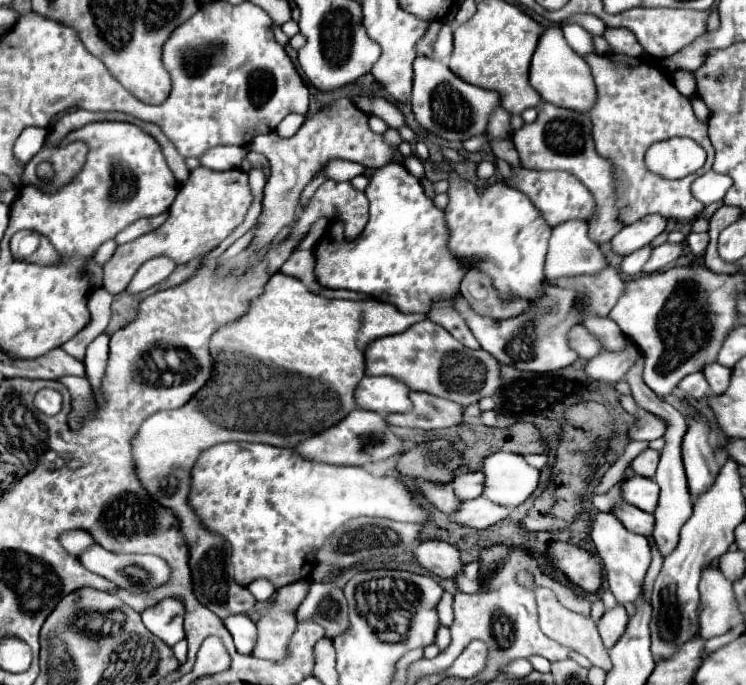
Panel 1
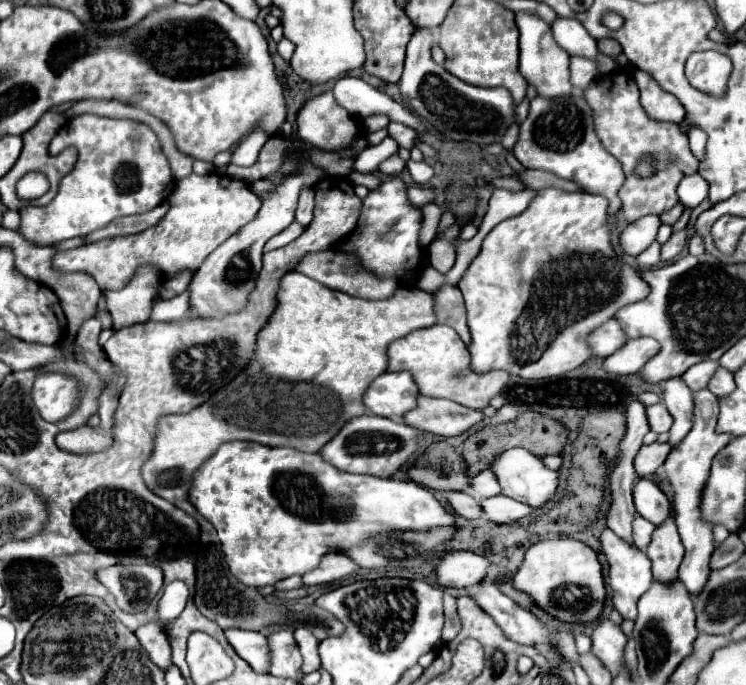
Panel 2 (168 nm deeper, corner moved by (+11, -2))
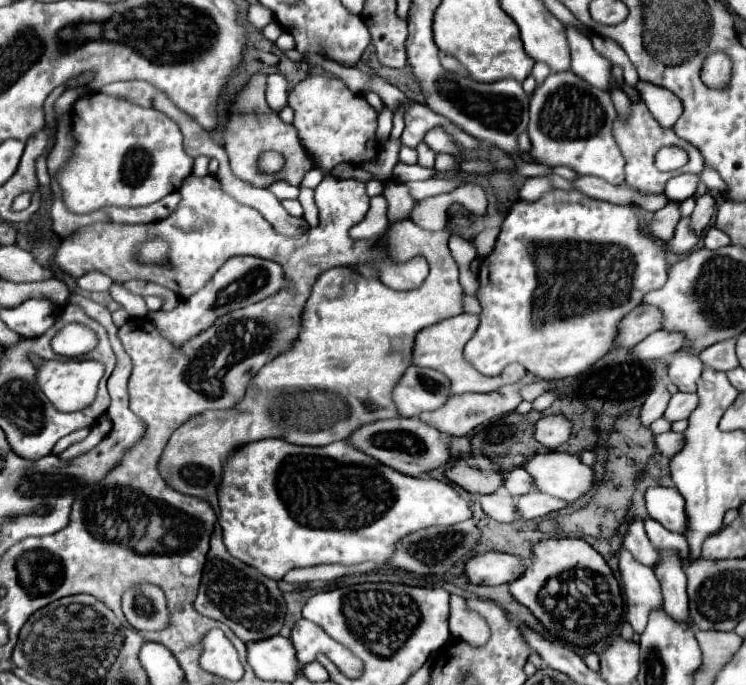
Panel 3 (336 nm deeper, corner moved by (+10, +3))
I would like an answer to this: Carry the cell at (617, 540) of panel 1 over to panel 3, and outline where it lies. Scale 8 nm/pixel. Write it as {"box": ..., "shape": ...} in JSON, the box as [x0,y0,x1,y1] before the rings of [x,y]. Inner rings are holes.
{"box":[617,547,663,633],"shape":[[[625,547],[619,549],[617,557],[625,599],[625,619],[633,625],[635,633],[641,633],[647,625],[649,611],[663,605],[659,581],[653,569],[641,565]]]}

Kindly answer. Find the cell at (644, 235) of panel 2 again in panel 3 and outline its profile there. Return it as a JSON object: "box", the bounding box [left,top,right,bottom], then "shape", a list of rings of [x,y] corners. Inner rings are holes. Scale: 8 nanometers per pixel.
{"box":[649,201,679,241],"shape":[[[671,201],[669,205],[665,205],[653,215],[649,223],[649,233],[659,241],[667,241],[673,237],[673,229],[677,221],[679,221],[679,203]]]}

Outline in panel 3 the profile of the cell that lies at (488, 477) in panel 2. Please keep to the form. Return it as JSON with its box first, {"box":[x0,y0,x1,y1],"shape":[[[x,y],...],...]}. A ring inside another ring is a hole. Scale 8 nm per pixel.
{"box":[503,467,531,497],"shape":[[[519,467],[519,469],[511,469],[505,473],[505,481],[503,487],[507,493],[511,493],[513,497],[525,495],[531,491],[531,477]]]}

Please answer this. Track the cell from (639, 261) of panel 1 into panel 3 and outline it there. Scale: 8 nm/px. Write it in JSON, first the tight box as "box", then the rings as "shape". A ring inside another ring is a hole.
{"box":[665,219,699,255],"shape":[[[681,219],[677,223],[677,229],[675,229],[673,239],[669,239],[665,243],[665,247],[673,255],[683,255],[683,253],[689,253],[697,245],[697,241],[699,241],[699,237],[689,231],[689,219]]]}

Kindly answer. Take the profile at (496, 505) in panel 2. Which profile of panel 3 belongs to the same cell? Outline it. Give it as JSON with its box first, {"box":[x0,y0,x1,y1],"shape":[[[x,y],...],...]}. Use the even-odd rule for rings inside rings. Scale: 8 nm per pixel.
{"box":[515,493,569,519],"shape":[[[525,493],[521,497],[515,499],[515,505],[517,505],[517,511],[523,519],[539,519],[539,517],[545,517],[553,511],[559,511],[563,507],[567,507],[569,503],[567,501],[561,501],[561,499],[555,499],[555,497],[549,497],[549,495],[543,495],[543,493]]]}

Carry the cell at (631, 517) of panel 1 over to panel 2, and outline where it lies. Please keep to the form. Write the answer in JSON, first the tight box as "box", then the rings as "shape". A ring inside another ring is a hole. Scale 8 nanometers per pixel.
{"box":[632,514,656,550],"shape":[[[636,514],[632,536],[634,536],[634,542],[636,542],[636,546],[638,546],[640,550],[646,550],[646,548],[648,548],[654,528],[656,528],[656,526],[652,526],[648,520],[644,520],[640,514]]]}

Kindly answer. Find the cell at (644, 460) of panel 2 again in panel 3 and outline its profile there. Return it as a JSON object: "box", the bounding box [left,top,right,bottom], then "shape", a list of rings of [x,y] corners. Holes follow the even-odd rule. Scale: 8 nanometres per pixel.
{"box":[655,433,683,457],"shape":[[[661,433],[661,435],[655,435],[655,451],[665,455],[665,457],[673,457],[673,453],[677,453],[681,449],[681,443],[683,443],[683,433]]]}

